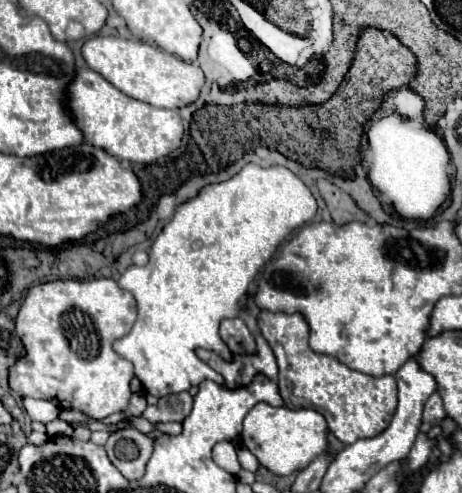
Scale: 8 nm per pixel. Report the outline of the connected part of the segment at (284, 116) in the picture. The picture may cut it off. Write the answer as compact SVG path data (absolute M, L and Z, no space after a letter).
M376 27L360 31L354 61L340 83L338 91L320 105L204 105L204 139L212 145L222 165L240 159L256 145L266 145L302 165L322 167L330 173L354 177L354 165L360 163L362 127L380 107L390 89L400 89L410 83L416 73L416 57L392 33Z

